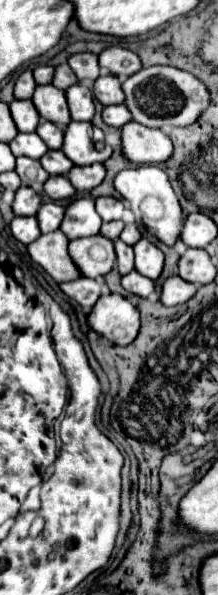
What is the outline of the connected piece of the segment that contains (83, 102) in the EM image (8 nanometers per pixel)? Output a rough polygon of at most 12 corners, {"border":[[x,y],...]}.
{"border":[[74,84],[64,94],[72,120],[94,116],[92,90]]}

